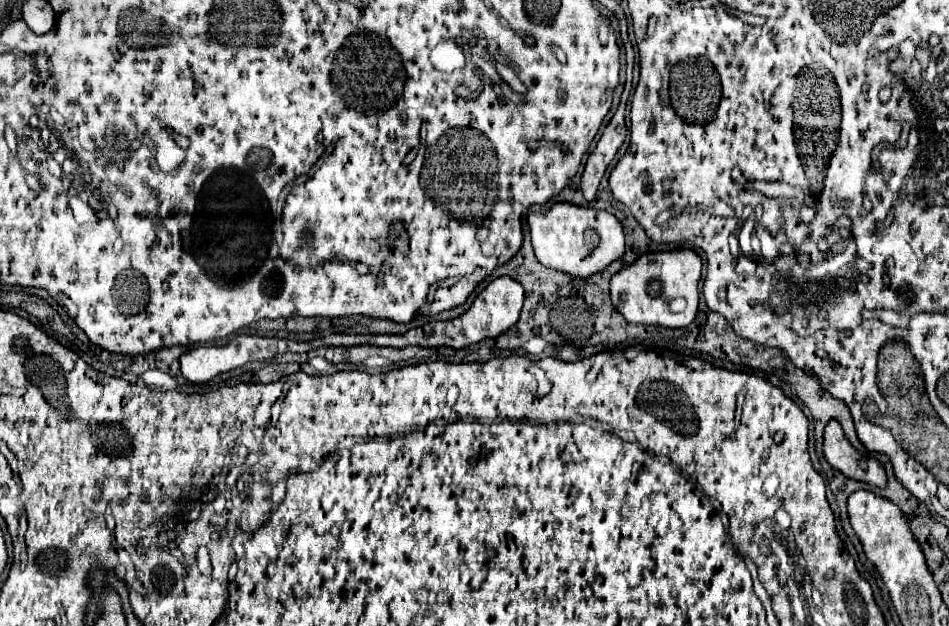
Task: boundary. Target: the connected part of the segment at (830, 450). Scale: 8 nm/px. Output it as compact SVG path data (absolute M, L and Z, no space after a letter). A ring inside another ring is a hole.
M831 419L823 435L823 455L827 463L849 479L869 483L873 487L885 487L885 469L871 457L863 457L843 435L839 421Z

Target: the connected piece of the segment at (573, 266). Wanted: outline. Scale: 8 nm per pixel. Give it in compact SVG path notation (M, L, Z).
M555 203L549 211L529 213L527 217L533 251L541 265L569 273L573 277L591 277L607 269L625 253L625 235L619 219L607 211L577 207L571 203Z

